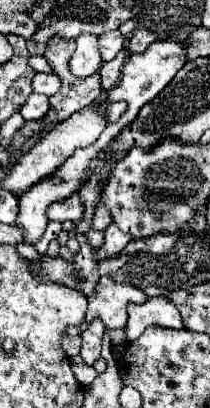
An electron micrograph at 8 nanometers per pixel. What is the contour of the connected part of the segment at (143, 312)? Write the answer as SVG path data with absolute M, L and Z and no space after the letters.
M150 297L142 305L134 305L134 303L128 305L128 325L126 325L128 341L140 337L148 325L184 329L180 311L166 297Z

